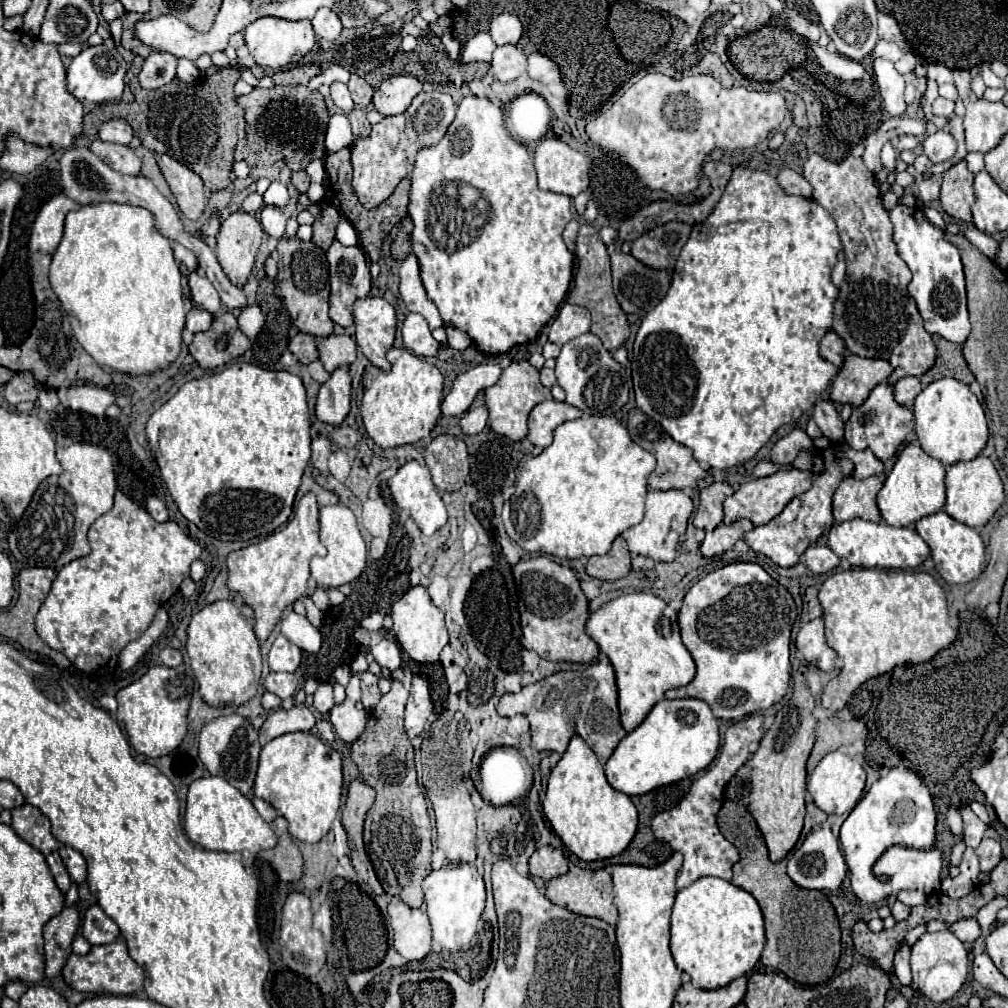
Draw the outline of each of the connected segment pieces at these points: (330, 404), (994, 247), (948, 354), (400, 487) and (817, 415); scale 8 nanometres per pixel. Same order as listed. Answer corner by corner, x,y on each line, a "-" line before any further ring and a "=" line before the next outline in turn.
345,367
335,369
329,381
321,385
315,405
315,415
319,421
339,427
351,411
351,377
=
953,225
953,233
961,233
965,235
971,243
977,245
977,249
989,257
991,261
997,259
997,253
999,253
999,241
995,241
991,235
987,233
981,233
977,229
971,229
971,227
965,227
965,225
=
933,337
933,341
937,345
937,361
921,377
923,387
929,385
935,379
941,379
941,377
955,377
955,379
959,379
959,381
963,381
963,383
969,385
975,377
969,371
965,359
963,359
961,347
959,345
951,345
949,341
943,341
943,337
=
409,461
399,467
389,481
389,489
395,503
411,513
423,535
433,535
447,523
447,509
425,465
=
817,401
813,407
813,419
819,425
819,429
823,431
823,437
827,437
831,443
843,441
843,425
845,423
841,421
833,403

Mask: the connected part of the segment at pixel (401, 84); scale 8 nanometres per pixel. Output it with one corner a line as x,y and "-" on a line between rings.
397,75
389,77
379,85
379,89
373,95
373,105
383,117
401,115
411,105
413,97
421,93
423,83
415,81
411,75

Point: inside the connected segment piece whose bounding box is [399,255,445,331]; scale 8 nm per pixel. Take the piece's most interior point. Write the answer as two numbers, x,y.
412,292

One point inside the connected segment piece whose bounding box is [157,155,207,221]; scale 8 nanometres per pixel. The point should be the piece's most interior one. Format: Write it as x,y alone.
187,187

